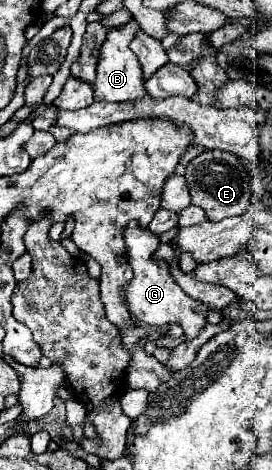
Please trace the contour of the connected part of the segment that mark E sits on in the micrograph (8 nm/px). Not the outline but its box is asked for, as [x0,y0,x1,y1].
[185,150,251,222]

